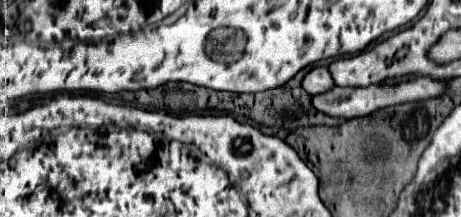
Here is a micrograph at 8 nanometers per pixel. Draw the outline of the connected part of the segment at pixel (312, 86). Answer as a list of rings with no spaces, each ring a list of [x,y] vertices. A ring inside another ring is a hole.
[[[315,67],[311,69],[305,79],[303,79],[303,89],[311,95],[321,95],[321,93],[327,93],[335,87],[335,81],[329,73],[327,67]]]

